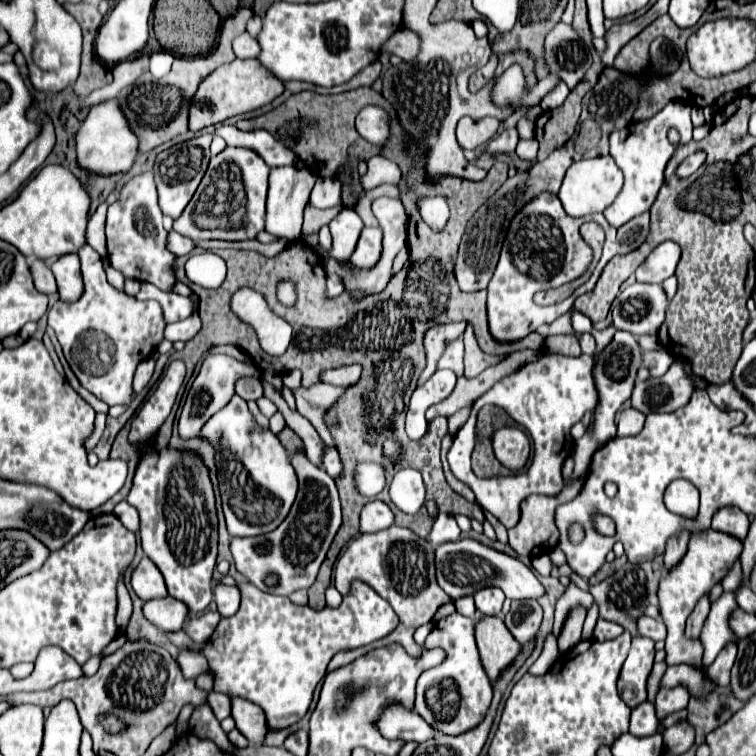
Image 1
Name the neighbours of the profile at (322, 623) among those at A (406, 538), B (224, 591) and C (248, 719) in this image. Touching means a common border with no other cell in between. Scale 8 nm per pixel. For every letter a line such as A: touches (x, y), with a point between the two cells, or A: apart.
A: touches (380, 637)
B: touches (239, 604)
C: touches (257, 705)

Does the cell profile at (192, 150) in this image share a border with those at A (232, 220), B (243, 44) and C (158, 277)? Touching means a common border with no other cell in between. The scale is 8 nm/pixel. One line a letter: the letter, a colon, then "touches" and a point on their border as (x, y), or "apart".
A: touches (196, 189)
B: apart
C: touches (157, 193)

